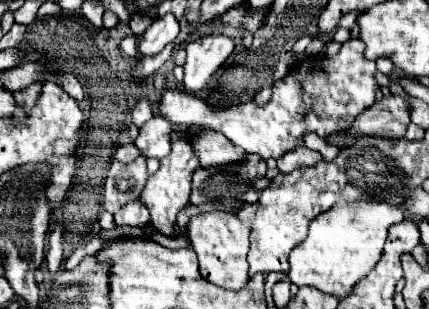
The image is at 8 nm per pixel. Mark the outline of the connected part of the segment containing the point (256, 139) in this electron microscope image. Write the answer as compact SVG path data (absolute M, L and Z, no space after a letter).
M359 38L349 40L341 46L335 56L319 54L317 58L305 58L297 62L289 72L285 82L273 86L271 100L267 104L253 101L239 103L229 110L219 110L213 114L211 106L181 90L163 90L159 102L159 116L169 118L173 126L199 126L207 130L223 132L231 142L243 148L247 154L259 154L261 158L281 158L283 154L303 146L307 132L329 140L337 134L349 134L353 120L375 104L375 62L363 56L363 42Z

